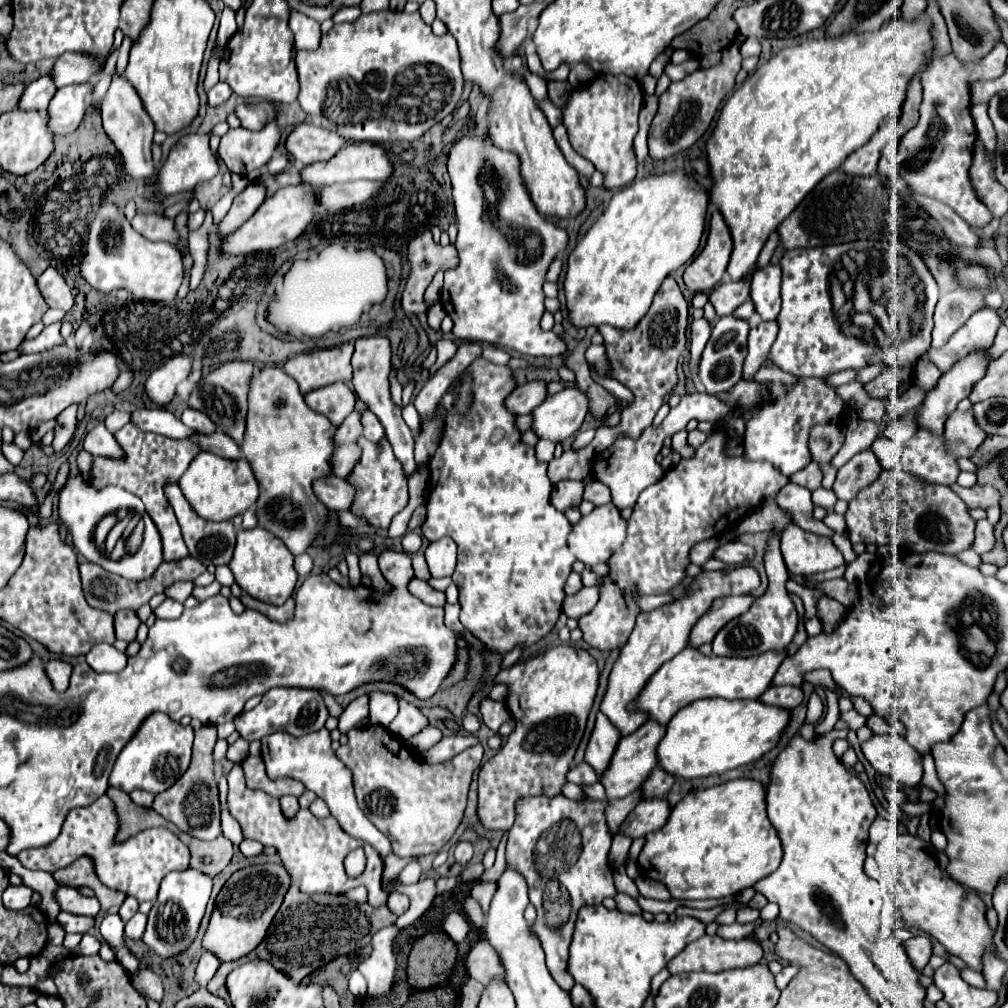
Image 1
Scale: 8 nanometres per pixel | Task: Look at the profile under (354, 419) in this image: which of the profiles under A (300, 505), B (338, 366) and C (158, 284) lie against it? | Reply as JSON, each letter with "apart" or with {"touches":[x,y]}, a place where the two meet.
{"A":{"touches":[335,435]},"B":"apart","C":"apart"}

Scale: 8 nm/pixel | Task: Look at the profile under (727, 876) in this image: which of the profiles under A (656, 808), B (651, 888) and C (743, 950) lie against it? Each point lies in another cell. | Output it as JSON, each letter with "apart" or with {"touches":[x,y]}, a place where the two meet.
{"A":{"touches":[662,826]},"B":{"touches":[659,882]},"C":"apart"}

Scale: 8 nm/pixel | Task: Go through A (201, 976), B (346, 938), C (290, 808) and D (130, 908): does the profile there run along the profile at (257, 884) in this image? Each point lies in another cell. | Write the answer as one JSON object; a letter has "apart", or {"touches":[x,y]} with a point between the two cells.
{"A":{"touches":[213,954]},"B":{"touches":[270,924]},"C":"apart","D":"apart"}

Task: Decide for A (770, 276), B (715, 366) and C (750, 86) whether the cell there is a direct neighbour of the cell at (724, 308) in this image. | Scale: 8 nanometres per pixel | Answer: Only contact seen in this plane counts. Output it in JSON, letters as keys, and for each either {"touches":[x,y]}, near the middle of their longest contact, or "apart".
{"A":{"touches":[750,283]},"B":{"touches":[725,315]},"C":{"touches":[743,276]}}

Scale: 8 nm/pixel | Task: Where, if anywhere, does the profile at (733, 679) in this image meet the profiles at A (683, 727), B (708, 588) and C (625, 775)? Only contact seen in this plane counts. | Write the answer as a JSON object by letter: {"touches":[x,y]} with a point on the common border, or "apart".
{"A":{"touches":[708,698]},"B":{"touches":[645,684]},"C":{"touches":[656,721]}}

